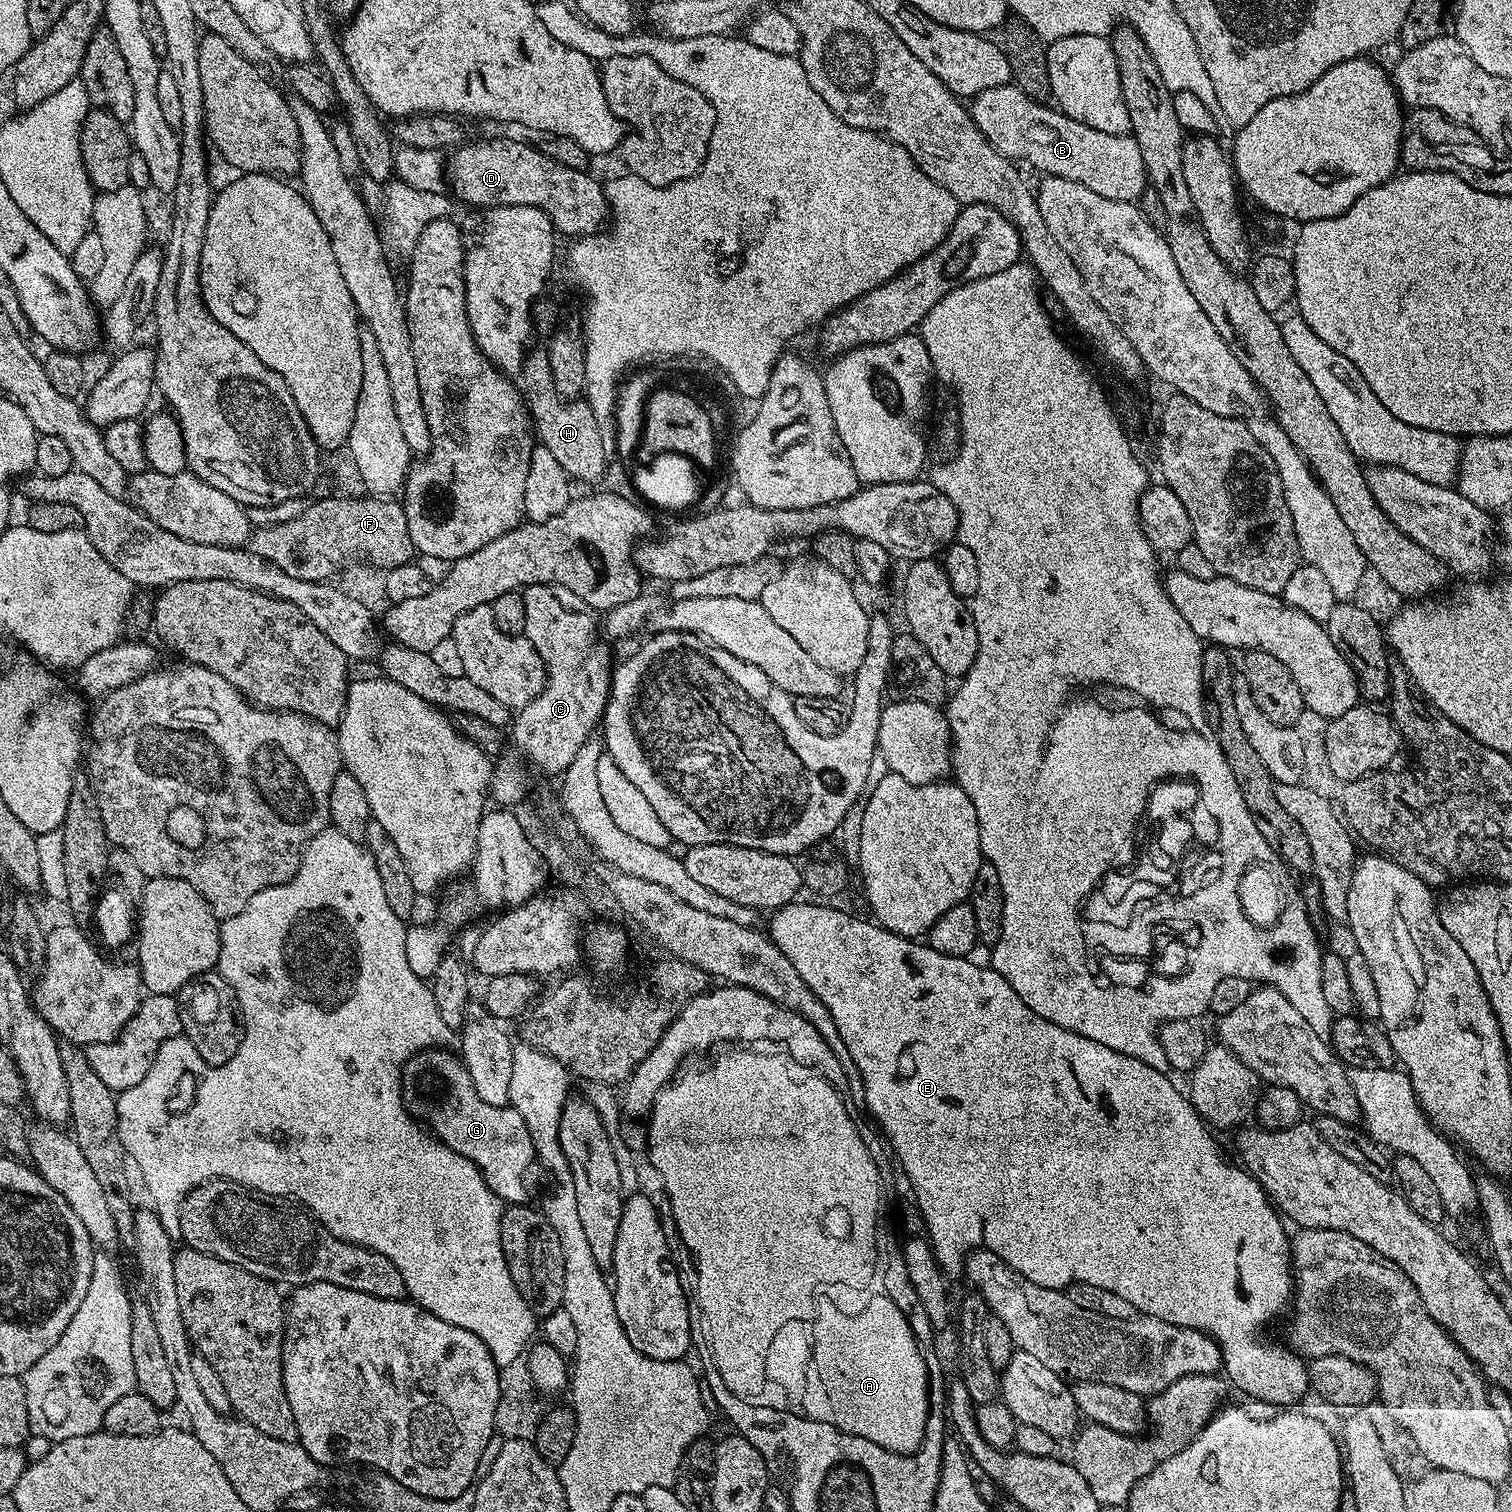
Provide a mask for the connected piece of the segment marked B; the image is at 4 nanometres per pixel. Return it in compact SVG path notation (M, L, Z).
M1015 84L994 86L990 90L982 90L970 104L972 121L982 130L982 134L992 146L1009 160L1021 162L1025 160L1032 168L1037 168L1044 176L1070 178L1070 182L1078 182L1086 186L1086 190L1094 190L1094 194L1102 194L1102 198L1110 198L1118 202L1136 202L1148 184L1148 176L1144 173L1142 150L1138 150L1135 136L1119 136L1118 134L1102 134L1102 130L1094 130L1074 118L1070 118L1059 107L1048 102L1030 98Z

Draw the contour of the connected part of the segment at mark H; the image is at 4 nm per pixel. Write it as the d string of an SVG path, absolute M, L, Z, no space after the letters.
M547 351L527 353L522 369L523 376L522 396L539 443L550 450L554 458L558 458L558 463L566 469L573 481L599 481L605 475L607 454L606 450L602 450L602 434L598 434L598 422L594 420L588 401L583 398L564 399L556 393Z

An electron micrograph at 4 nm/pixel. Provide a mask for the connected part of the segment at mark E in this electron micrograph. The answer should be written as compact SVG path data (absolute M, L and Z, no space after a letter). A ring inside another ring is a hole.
M793 902L784 908L775 909L771 913L772 921L769 922L768 928L766 927L767 935L772 937L772 940L778 946L778 950L782 950L782 954L786 954L786 958L790 958L790 963L794 966L794 970L798 970L798 974L802 974L802 982L806 982L806 986L810 986L810 990L814 990L814 994L818 994L818 998L822 998L822 1003L826 1005L826 1010L830 1010L830 1018L834 1018L834 1026L838 1026L838 1034L842 1034L842 1042L846 1042L846 1050L850 1050L850 1058L854 1058L854 1066L858 1066L858 1074L862 1074L864 1104L868 1107L869 1114L880 1123L880 1128L884 1131L884 1136L888 1139L888 1144L892 1147L892 1152L896 1155L896 1160L900 1163L900 1168L904 1171L904 1176L908 1179L908 1184L912 1187L913 1194L916 1195L914 1203L916 1209L920 1212L921 1218L924 1220L923 1231L932 1245L936 1260L940 1263L940 1269L944 1271L945 1277L963 1277L964 1261L968 1253L977 1248L989 1248L994 1254L998 1254L998 1258L1002 1258L1002 1262L1006 1262L1006 1266L1010 1266L1015 1272L1022 1274L1022 1278L1030 1278L1030 1282L1034 1282L1043 1288L1059 1288L1064 1290L1069 1285L1076 1283L1099 1286L1100 1289L1110 1290L1111 1293L1126 1298L1131 1305L1136 1307L1139 1315L1153 1316L1162 1322L1173 1324L1179 1328L1193 1328L1199 1332L1206 1333L1220 1347L1222 1372L1229 1385L1235 1391L1237 1388L1242 1395L1249 1396L1252 1400L1261 1400L1264 1404L1277 1404L1275 1406L1277 1409L1284 1410L1289 1406L1299 1405L1296 1403L1304 1395L1309 1395L1308 1364L1305 1357L1296 1355L1291 1348L1285 1346L1283 1343L1280 1343L1281 1345L1267 1344L1264 1341L1264 1327L1283 1308L1285 1311L1289 1307L1294 1295L1290 1236L1289 1233L1284 1233L1285 1221L1282 1219L1281 1213L1274 1207L1272 1201L1264 1195L1264 1190L1260 1187L1260 1183L1248 1172L1244 1171L1239 1163L1233 1162L1231 1164L1224 1157L1223 1150L1216 1145L1215 1138L1211 1136L1213 1133L1210 1131L1209 1125L1205 1124L1204 1119L1196 1113L1192 1101L1188 1099L1187 1095L1181 1089L1179 1092L1172 1085L1171 1078L1173 1079L1173 1077L1171 1075L1154 1070L1154 1066L1146 1066L1146 1062L1138 1062L1138 1058L1130 1058L1126 1054L1118 1054L1118 1050L1110 1050L1110 1046L1102 1046L1102 1042L1090 1042L1090 1038L1082 1038L1082 1034L1074 1034L1074 1030L1066 1030L1046 1018L1038 1018L1038 1014L1034 1014L1034 1010L1030 1010L1030 1006L1026 1006L1026 1002L1022 1002L1022 998L1018 998L1018 994L1014 994L1014 986L1010 986L1010 982L1006 982L1006 978L994 971L991 966L984 965L983 968L982 965L975 964L972 961L974 959L968 956L951 957L950 954L939 953L938 950L932 949L927 942L917 942L915 939L907 936L899 936L893 932L888 932L871 919L868 919L869 921L859 920L858 917L851 916L850 913L843 912L840 908L827 908L829 905L824 902L814 902L818 904L800 903Z

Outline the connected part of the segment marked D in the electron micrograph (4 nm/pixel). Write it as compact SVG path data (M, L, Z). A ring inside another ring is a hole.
M480 140L477 144L465 143L451 153L446 164L446 180L451 195L473 209L497 208L498 206L534 206L551 218L561 237L579 238L595 236L605 227L610 216L608 199L604 196L604 184L591 176L591 171L571 169L550 158L539 147L531 148L520 140Z

